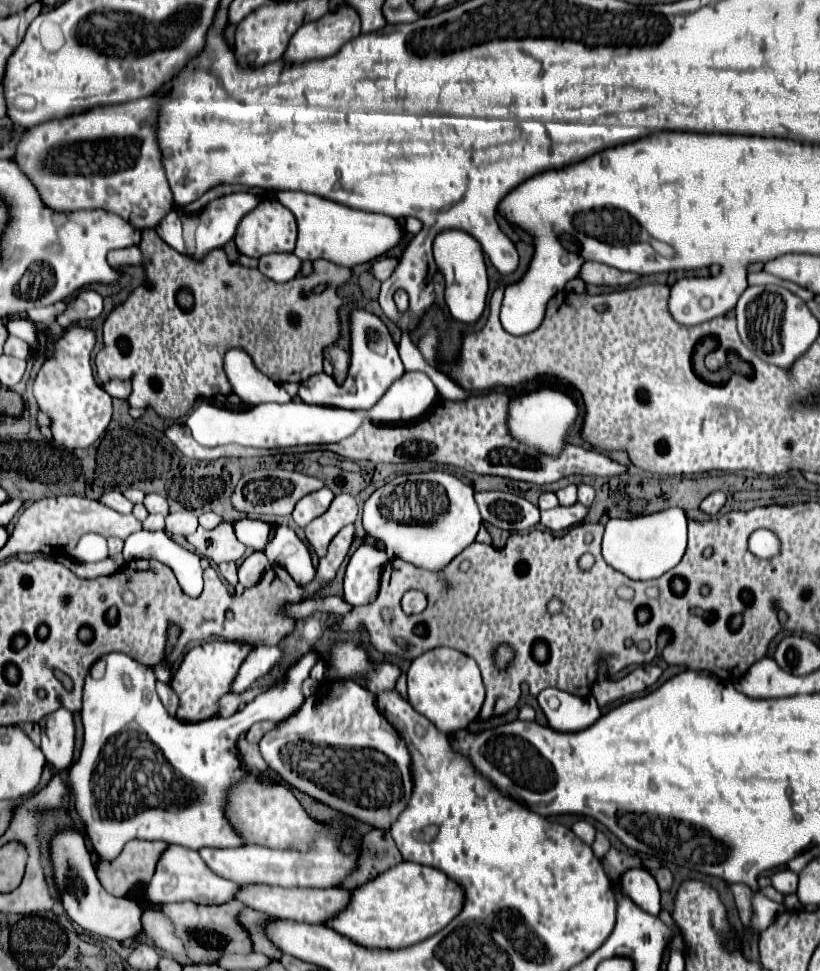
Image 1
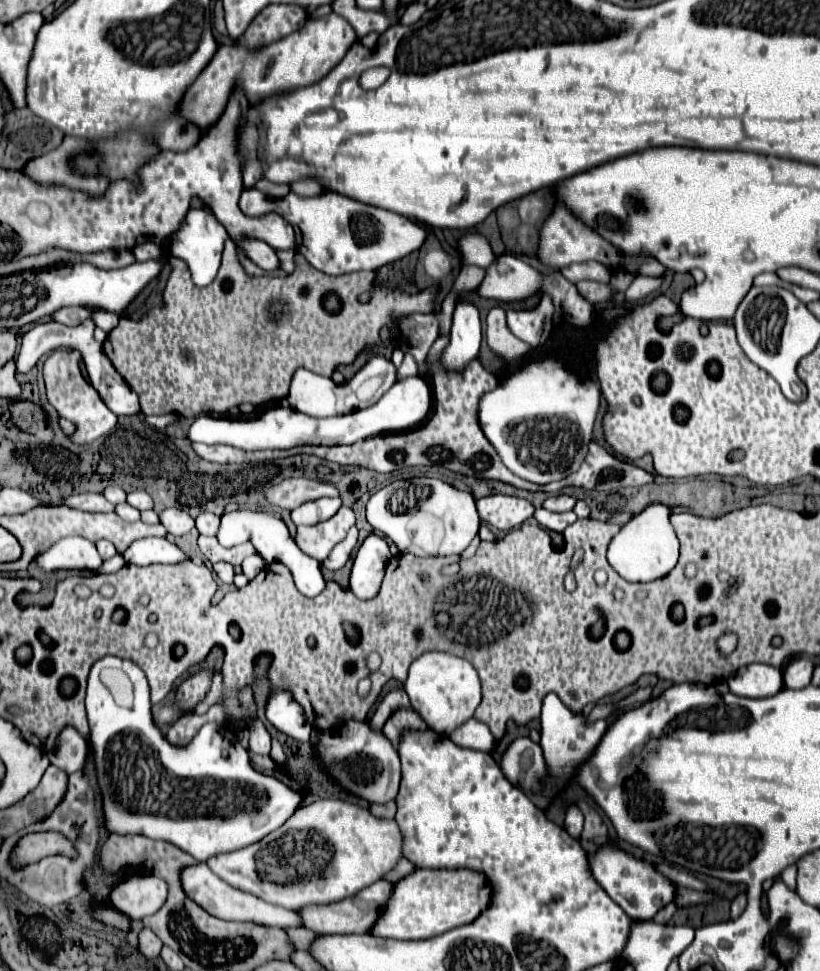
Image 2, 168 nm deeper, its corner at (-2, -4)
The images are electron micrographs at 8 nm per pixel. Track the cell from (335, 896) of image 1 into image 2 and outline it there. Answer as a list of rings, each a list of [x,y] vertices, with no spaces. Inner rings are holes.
[[[378,880],[362,888],[358,894],[350,898],[344,898],[332,904],[322,904],[322,906],[306,906],[298,910],[298,914],[302,914],[302,926],[314,930],[316,934],[366,934],[370,926],[376,922],[380,910],[384,908],[390,892],[392,892],[392,884]]]

